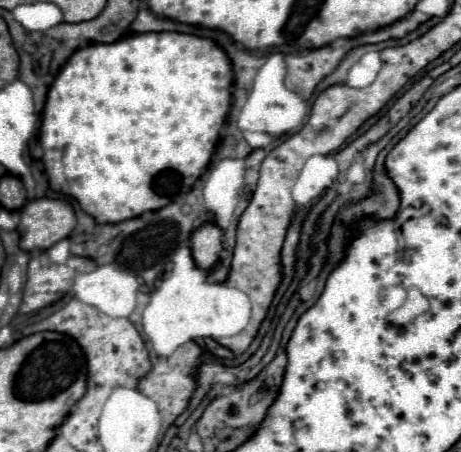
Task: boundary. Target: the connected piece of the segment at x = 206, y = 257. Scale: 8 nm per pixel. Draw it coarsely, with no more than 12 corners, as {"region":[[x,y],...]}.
{"region":[[205,223],[191,235],[195,265],[203,271],[217,263],[221,229]]}

